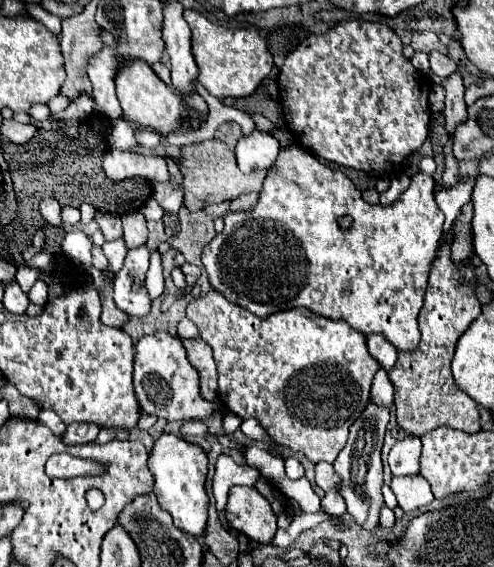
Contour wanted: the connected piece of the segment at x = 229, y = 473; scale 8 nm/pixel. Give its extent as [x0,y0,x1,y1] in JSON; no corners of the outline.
[213,455,257,511]

